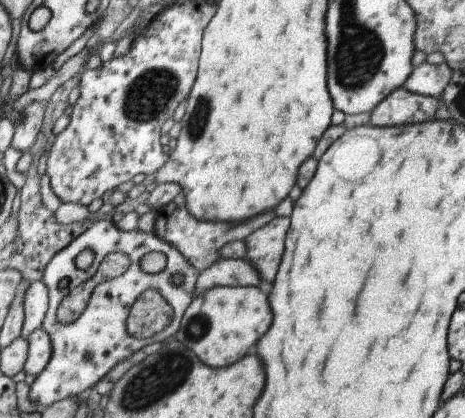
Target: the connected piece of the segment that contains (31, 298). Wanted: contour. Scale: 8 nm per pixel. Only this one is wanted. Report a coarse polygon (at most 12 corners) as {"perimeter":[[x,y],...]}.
{"perimeter":[[30,283],[24,298],[26,339],[42,326],[48,309],[48,288]]}

